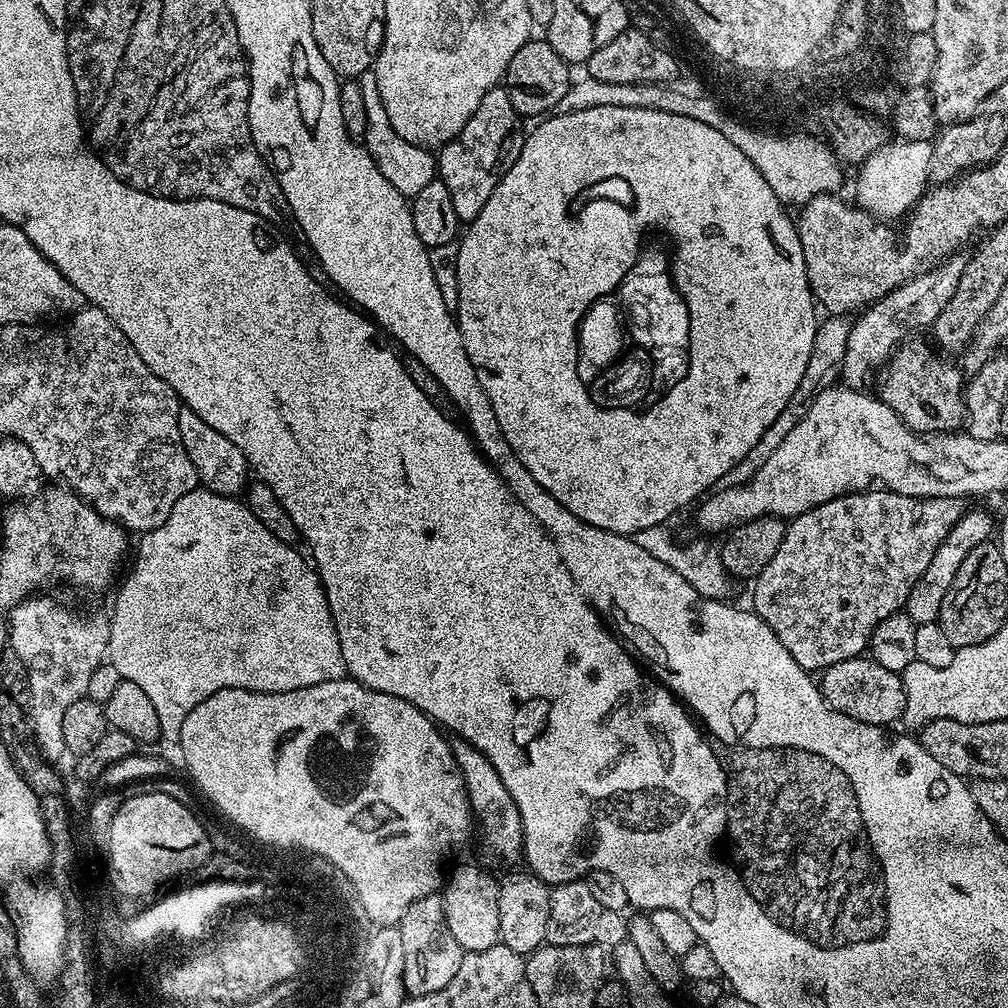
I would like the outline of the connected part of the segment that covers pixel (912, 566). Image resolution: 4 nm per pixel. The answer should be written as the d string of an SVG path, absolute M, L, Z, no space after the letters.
M865 490L849 492L847 496L840 496L822 506L806 510L800 516L793 516L773 560L755 577L756 589L752 592L753 605L751 604L751 607L756 615L768 623L770 630L774 630L774 634L778 634L782 646L786 646L786 650L790 650L794 662L798 662L798 666L802 666L810 674L819 673L834 662L842 662L855 656L864 656L866 649L872 643L872 635L877 626L907 605L910 590L923 578L925 570L930 566L930 558L934 558L934 550L938 550L938 546L944 541L946 534L950 534L950 530L964 517L966 511L964 504L965 501L958 496L903 496L887 490Z

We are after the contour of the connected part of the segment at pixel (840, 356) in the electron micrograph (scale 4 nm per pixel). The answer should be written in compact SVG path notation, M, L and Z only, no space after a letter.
M832 314L827 318L829 320L821 319L817 323L814 334L814 350L810 350L810 362L806 362L806 374L802 374L802 382L798 386L798 390L794 390L794 398L790 398L790 402L786 402L786 410L782 410L782 414L778 414L778 418L774 422L770 422L770 426L766 426L766 434L762 434L762 438L758 438L758 446L754 446L754 450L750 450L750 454L746 454L742 465L745 477L751 478L757 468L762 466L762 462L766 462L766 458L770 458L770 454L774 450L778 450L778 446L782 446L782 438L786 438L786 434L790 434L790 430L794 430L794 426L798 426L798 422L804 417L806 410L810 410L820 389L833 387L841 379L846 358L846 342L852 324L844 321L847 319L840 314Z

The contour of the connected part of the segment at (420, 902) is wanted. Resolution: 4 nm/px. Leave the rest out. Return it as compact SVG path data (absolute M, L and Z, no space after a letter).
M434 891L426 897L418 898L418 900L406 910L405 916L401 918L398 927L402 934L402 946L399 951L404 955L404 972L402 968L403 991L408 991L408 994L411 994L412 996L425 996L426 994L434 994L434 990L442 990L442 986L446 986L450 982L450 978L454 978L454 974L457 973L458 966L461 965L465 954L465 950L458 942L458 938L454 938L454 934L450 934L450 926L446 922L446 906L444 905L443 895L441 895L439 891Z

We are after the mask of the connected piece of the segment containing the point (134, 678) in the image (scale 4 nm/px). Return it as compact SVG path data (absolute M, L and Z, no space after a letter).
M198 486L190 494L182 494L178 502L174 502L174 510L170 510L170 518L162 522L154 530L143 533L139 537L140 549L136 552L136 565L128 576L128 581L120 588L116 596L116 605L110 613L109 642L107 659L118 670L121 680L135 682L158 710L160 732L163 739L179 741L182 722L186 722L186 714L198 706L210 694L223 688L245 688L255 692L289 692L306 686L318 686L318 682L343 680L346 676L342 646L338 642L336 623L332 621L332 608L320 583L320 574L307 559L303 560L293 545L282 542L270 534L270 530L255 516L247 503L230 496L219 496L209 488Z

